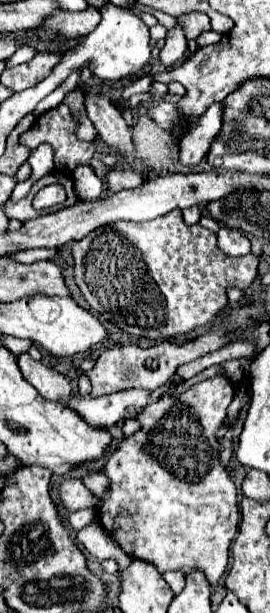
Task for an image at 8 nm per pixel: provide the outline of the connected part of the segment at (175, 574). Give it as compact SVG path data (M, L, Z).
M169 571L169 573L163 573L163 577L165 577L167 585L173 589L175 595L179 595L179 593L183 591L183 587L185 587L185 577L183 577L183 573L179 573L179 571Z

